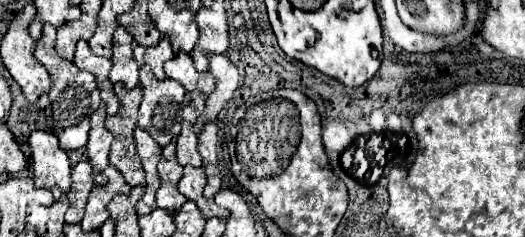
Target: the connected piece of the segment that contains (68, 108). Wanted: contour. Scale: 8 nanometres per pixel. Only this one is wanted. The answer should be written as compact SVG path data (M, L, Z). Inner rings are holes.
M44 25L44 33L42 33L42 39L36 43L34 57L48 69L52 77L52 89L50 89L52 103L46 107L46 123L48 123L48 129L60 139L60 147L64 151L74 151L86 145L88 131L90 131L90 117L102 101L100 101L100 91L96 89L96 79L92 77L92 73L82 71L72 61L58 57L54 49L54 41L56 41L56 29L52 25Z

